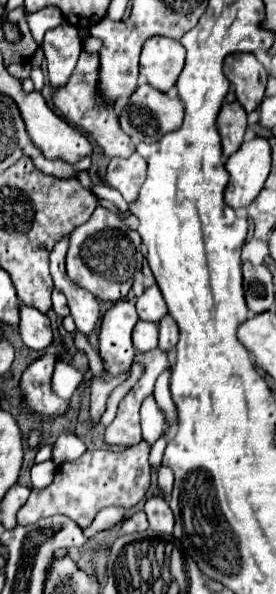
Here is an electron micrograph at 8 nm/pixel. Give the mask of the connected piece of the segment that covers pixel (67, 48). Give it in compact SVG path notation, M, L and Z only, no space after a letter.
M62 23L56 29L50 29L44 35L42 49L46 55L46 63L48 63L48 79L50 79L52 89L56 91L64 87L64 83L68 83L76 67L78 55L82 51L78 29L72 27L70 23Z

